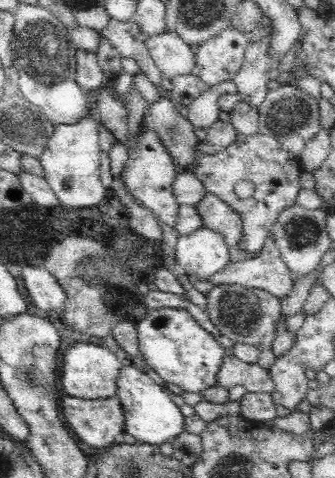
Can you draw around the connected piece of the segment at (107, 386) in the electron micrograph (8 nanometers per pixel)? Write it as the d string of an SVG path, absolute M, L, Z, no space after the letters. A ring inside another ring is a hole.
M96 340L91 341L91 344L75 342L63 354L60 381L65 395L88 400L115 397L119 371L126 361L127 359L117 350Z

